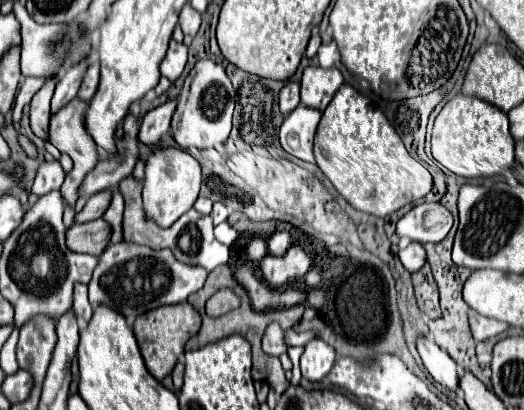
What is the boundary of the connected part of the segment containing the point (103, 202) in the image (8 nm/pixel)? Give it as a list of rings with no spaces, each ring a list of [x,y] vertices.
[[[99,192],[95,196],[91,196],[85,204],[85,208],[81,212],[75,214],[75,222],[89,222],[89,220],[97,220],[103,216],[103,212],[107,210],[109,206],[109,200],[111,200],[111,192]]]

